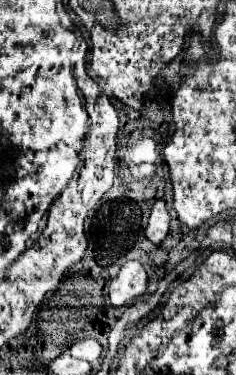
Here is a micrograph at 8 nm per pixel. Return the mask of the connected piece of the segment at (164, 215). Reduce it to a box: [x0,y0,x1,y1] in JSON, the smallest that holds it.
[146,199,170,245]

